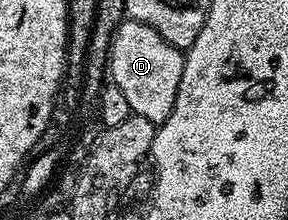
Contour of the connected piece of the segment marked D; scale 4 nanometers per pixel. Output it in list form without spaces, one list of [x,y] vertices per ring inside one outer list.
[[[125,18],[112,38],[106,60],[111,82],[122,91],[131,114],[146,117],[146,121],[162,124],[174,109],[178,93],[178,81],[182,81],[185,52],[170,45],[150,25],[142,25],[137,19]]]

